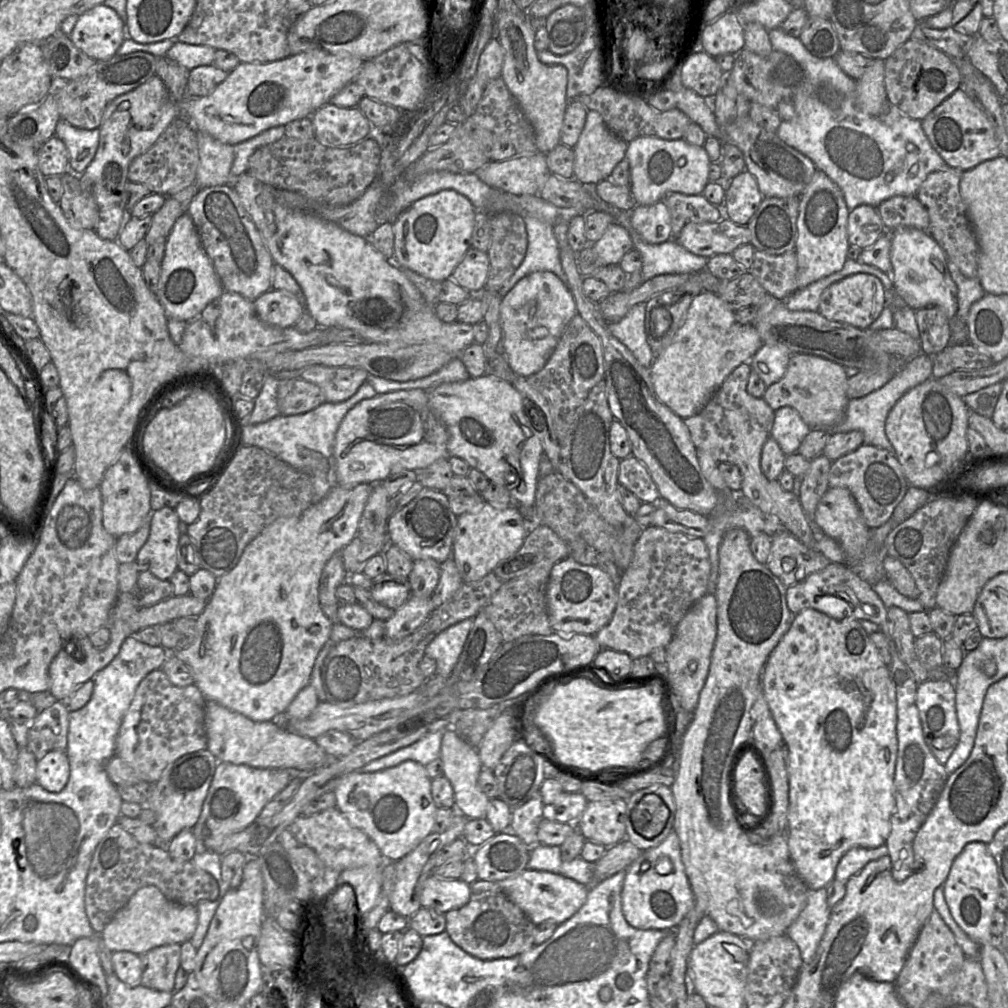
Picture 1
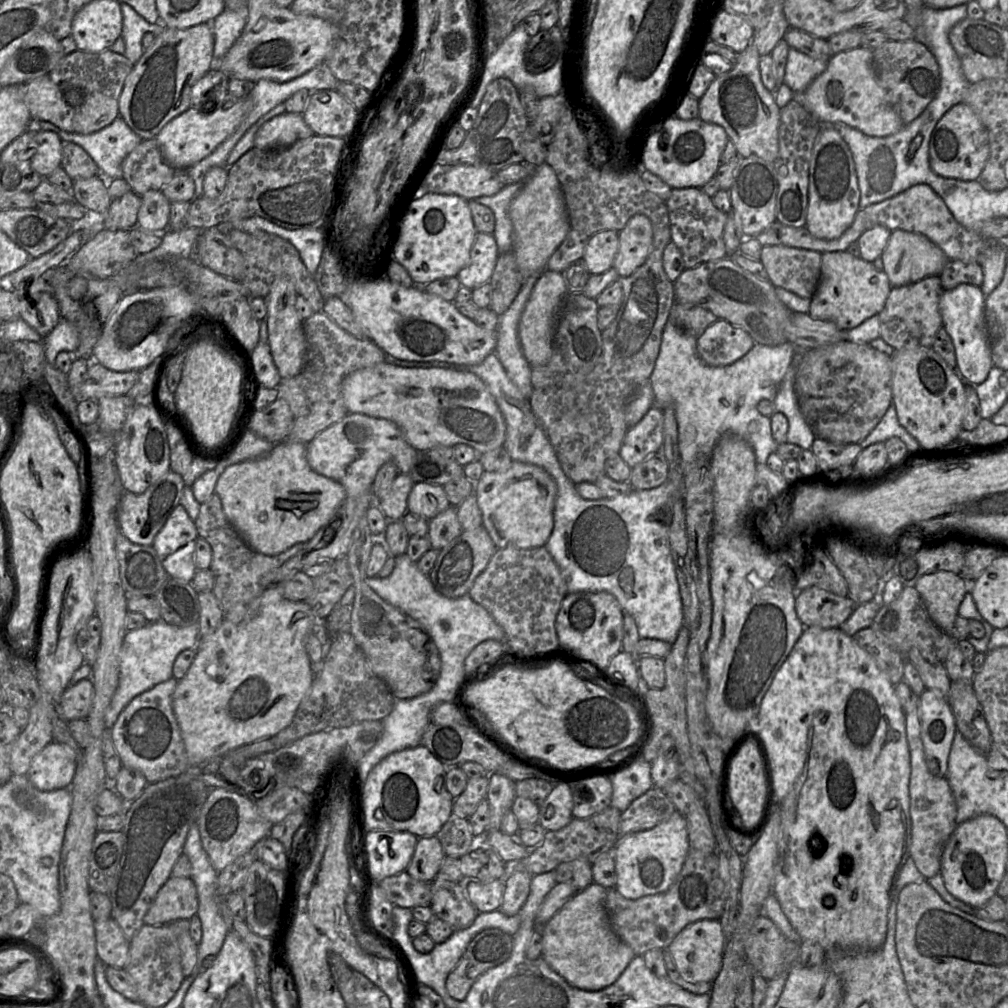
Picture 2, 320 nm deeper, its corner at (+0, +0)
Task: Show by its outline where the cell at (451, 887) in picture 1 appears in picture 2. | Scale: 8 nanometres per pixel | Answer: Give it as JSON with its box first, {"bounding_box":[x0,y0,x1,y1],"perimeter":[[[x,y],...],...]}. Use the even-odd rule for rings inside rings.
{"bounding_box":[464,877,505,913],"perimeter":[[[464,877],[464,881],[466,894],[479,913],[492,912],[500,908],[505,887],[503,879],[482,883],[475,877]]]}

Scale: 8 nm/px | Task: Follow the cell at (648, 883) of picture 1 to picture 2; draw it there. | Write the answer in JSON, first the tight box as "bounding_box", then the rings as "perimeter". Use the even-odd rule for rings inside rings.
{"bounding_box":[613,810,689,899],"perimeter":[[[676,810],[668,819],[649,830],[621,838],[613,850],[617,891],[627,899],[666,891],[676,880],[689,853],[685,818]]]}

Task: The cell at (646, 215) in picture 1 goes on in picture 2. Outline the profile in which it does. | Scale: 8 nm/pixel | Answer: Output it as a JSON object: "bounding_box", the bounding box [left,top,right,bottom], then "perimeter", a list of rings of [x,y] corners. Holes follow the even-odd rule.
{"bounding_box":[613,214,653,277],"perimeter":[[[643,214],[632,216],[619,231],[619,245],[613,268],[619,277],[630,276],[647,259],[653,242],[653,228]]]}

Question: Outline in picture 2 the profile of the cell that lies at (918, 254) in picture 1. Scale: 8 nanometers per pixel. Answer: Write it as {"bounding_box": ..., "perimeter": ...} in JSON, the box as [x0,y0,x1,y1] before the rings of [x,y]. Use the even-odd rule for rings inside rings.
{"bounding_box":[939,284,993,386],"perimeter":[[[960,284],[954,289],[944,290],[939,300],[942,325],[952,339],[957,366],[973,386],[983,383],[993,367],[984,319],[985,298],[980,287]]]}

